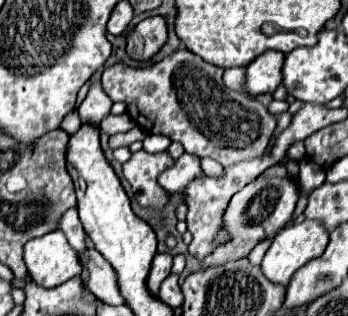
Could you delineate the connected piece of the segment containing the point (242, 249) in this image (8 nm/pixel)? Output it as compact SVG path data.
M274 165L272 169L266 169L260 177L256 177L252 183L248 183L242 191L238 191L232 197L232 201L224 213L224 225L230 231L232 241L224 243L220 249L216 249L216 253L212 253L212 257L204 259L202 261L204 267L248 257L250 249L256 243L260 243L268 235L274 235L278 229L282 229L286 225L286 221L294 213L298 197L300 197L298 183L288 175L284 165Z

